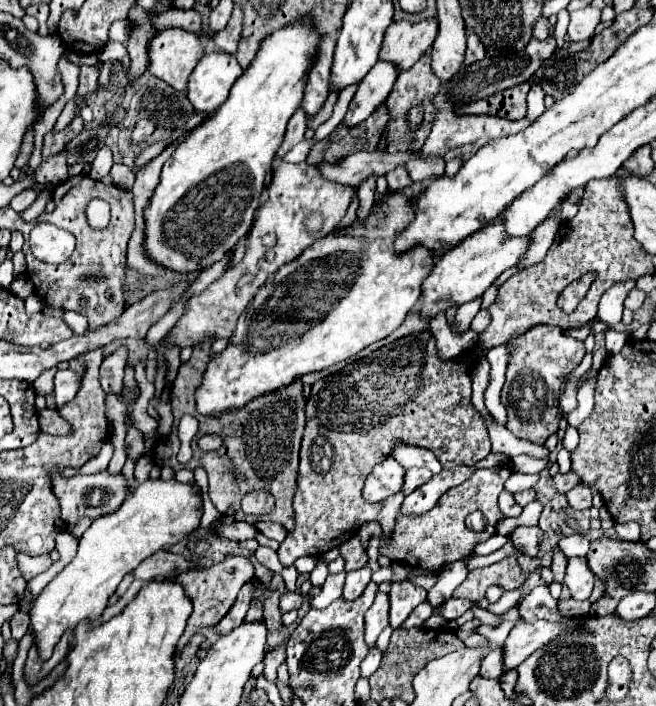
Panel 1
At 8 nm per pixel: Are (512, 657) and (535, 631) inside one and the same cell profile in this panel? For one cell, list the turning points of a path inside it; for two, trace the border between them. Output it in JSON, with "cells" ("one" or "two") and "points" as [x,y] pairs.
{"cells":"one","points":[[529,647]]}

